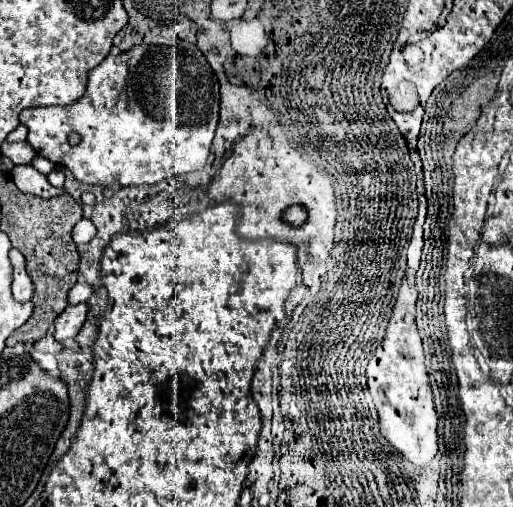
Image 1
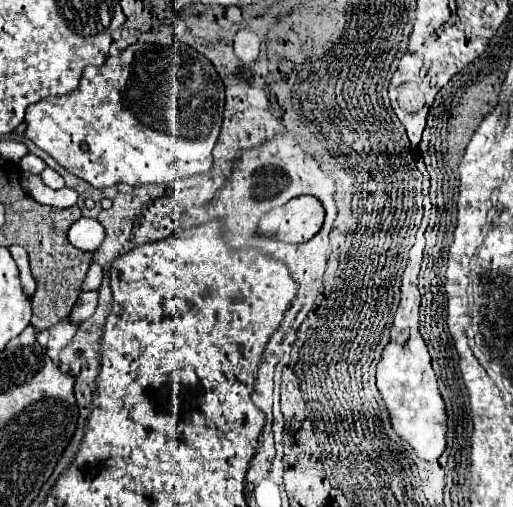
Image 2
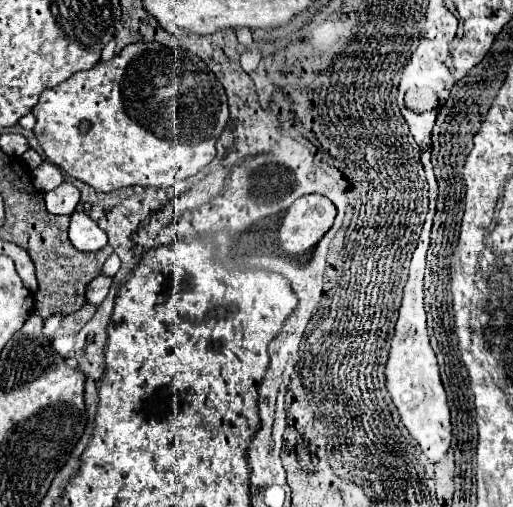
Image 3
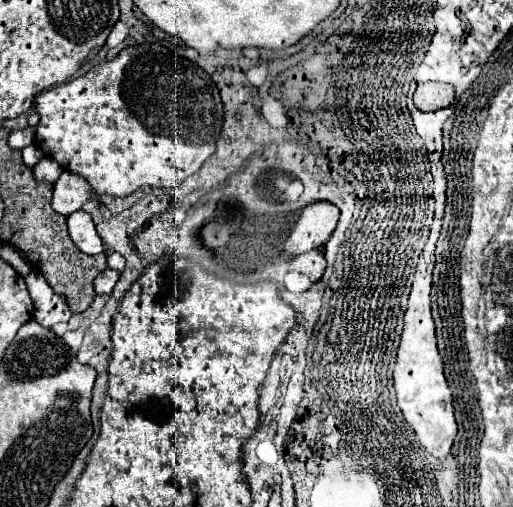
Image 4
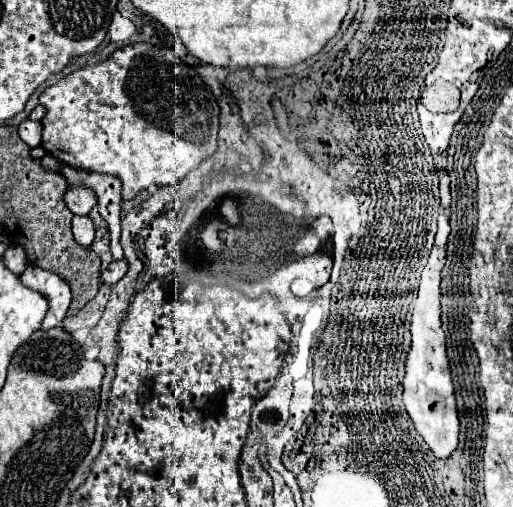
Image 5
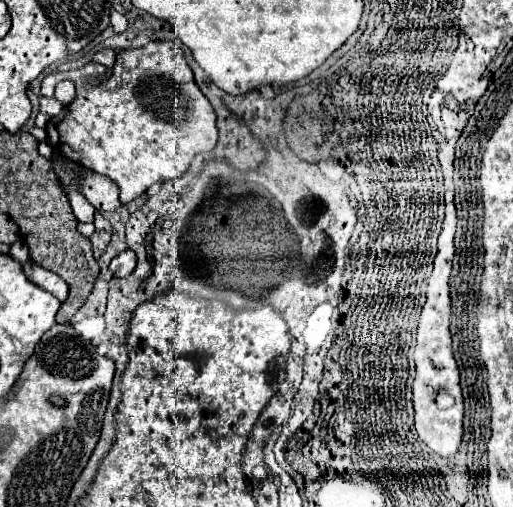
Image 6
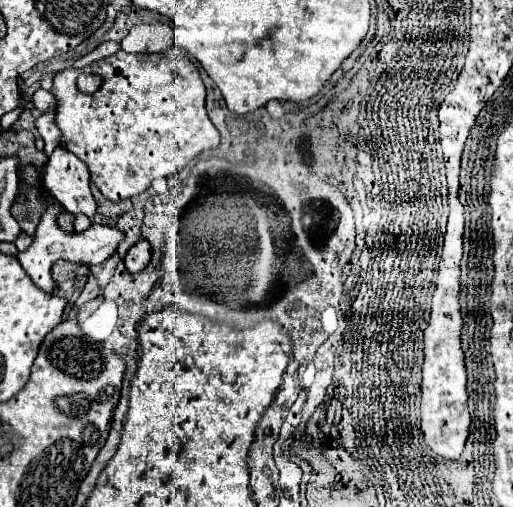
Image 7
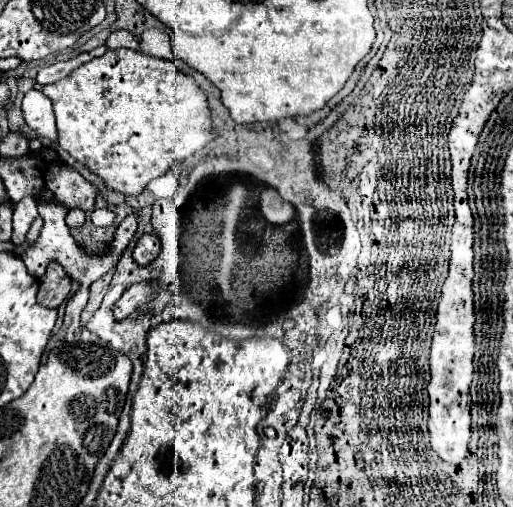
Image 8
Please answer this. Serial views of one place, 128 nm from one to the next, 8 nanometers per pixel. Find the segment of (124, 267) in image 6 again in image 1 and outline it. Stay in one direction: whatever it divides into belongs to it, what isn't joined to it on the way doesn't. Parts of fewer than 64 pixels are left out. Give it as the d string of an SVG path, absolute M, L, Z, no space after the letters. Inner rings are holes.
M86 302L76 304L76 306L68 306L54 322L56 340L70 342L78 334L78 330L82 328L82 324L86 320L86 314L88 314L88 304Z

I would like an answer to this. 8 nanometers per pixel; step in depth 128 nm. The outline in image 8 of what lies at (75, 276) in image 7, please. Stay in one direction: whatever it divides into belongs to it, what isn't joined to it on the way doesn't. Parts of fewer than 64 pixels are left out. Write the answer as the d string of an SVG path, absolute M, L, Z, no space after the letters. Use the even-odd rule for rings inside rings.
M46 270L40 280L38 302L46 308L58 308L70 294L70 278L64 270Z

